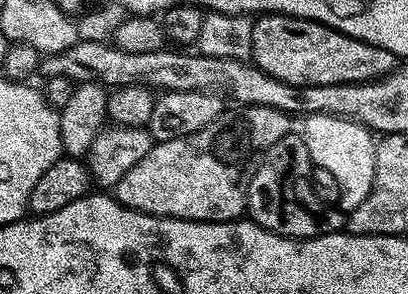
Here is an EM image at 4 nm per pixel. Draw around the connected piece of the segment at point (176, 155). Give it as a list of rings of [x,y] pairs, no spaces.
[[[239,106],[234,110],[235,116],[224,114],[217,122],[205,126],[205,130],[197,130],[197,134],[173,138],[169,142],[152,143],[149,154],[145,154],[145,158],[141,158],[141,162],[137,162],[137,166],[133,166],[133,170],[129,170],[121,182],[117,182],[113,189],[115,199],[150,216],[172,216],[178,220],[205,222],[240,219],[247,207],[249,182],[257,166],[263,161],[267,148],[292,131],[293,120],[288,113],[269,106]]]

